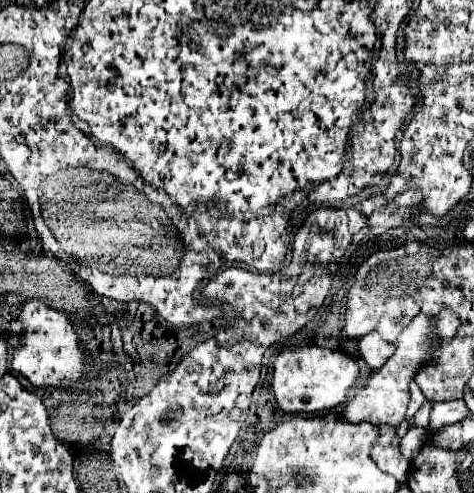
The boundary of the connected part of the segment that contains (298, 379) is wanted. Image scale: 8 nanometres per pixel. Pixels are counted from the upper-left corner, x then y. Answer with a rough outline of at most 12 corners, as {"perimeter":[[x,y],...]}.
{"perimeter":[[319,345],[285,349],[273,393],[287,413],[343,405],[359,365]]}

